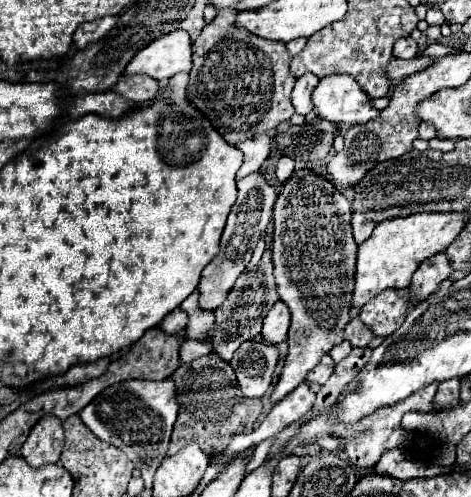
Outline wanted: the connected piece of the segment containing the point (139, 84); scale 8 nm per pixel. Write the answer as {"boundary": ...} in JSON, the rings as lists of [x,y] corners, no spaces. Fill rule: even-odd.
{"boundary":[[[121,75],[115,87],[117,93],[125,95],[129,101],[151,101],[159,91],[159,81],[147,77],[147,75]]]}

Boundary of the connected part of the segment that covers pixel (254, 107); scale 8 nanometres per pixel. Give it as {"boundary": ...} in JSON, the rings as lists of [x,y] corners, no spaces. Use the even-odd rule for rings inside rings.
{"boundary":[[[221,9],[195,39],[193,69],[187,85],[187,99],[211,119],[211,125],[229,145],[237,145],[257,133],[269,133],[295,113],[291,105],[295,79],[289,73],[291,55],[285,45],[237,31],[233,27],[235,15],[235,9]]]}

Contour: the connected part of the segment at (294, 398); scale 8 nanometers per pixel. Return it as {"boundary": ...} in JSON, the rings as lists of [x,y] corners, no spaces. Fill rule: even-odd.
{"boundary":[[[301,383],[297,389],[293,389],[287,397],[283,397],[279,403],[273,405],[269,415],[263,419],[263,423],[253,429],[255,445],[269,437],[277,437],[279,431],[283,431],[289,423],[297,421],[297,417],[305,415],[309,407],[315,403],[315,393],[307,387],[307,383]]]}

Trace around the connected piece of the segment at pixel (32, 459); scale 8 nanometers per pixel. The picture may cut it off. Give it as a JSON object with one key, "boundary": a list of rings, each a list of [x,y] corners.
{"boundary":[[[47,415],[41,419],[33,431],[29,433],[29,439],[21,447],[21,457],[31,467],[41,467],[47,463],[57,463],[63,447],[63,427],[61,421],[53,415]]]}

